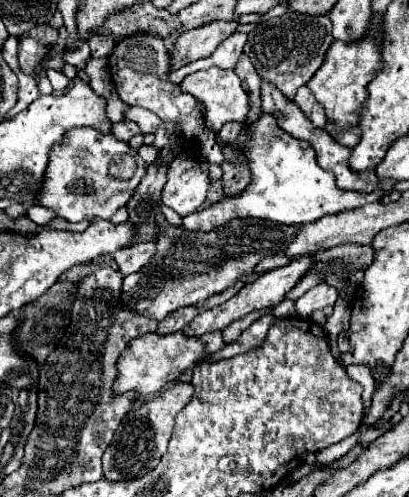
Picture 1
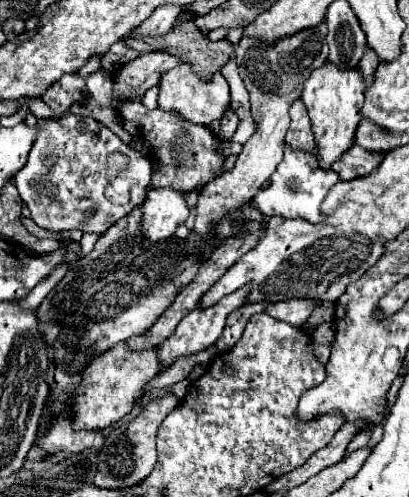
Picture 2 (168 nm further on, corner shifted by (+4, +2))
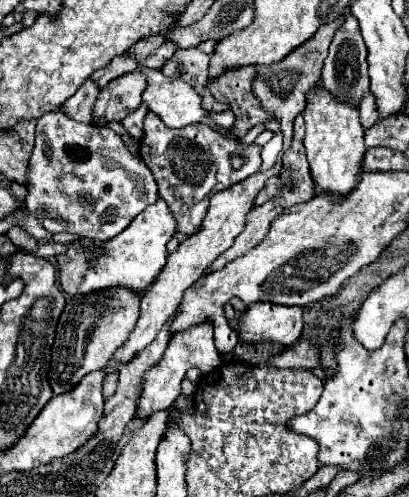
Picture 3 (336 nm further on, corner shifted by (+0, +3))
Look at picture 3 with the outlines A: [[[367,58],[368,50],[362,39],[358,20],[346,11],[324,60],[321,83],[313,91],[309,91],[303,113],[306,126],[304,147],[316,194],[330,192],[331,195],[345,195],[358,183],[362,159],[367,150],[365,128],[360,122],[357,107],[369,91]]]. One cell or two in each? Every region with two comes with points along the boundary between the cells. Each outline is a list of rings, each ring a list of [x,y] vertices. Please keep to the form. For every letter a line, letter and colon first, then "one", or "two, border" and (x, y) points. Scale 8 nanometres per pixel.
A: two, border (321, 82), (340, 102), (348, 102), (356, 107)

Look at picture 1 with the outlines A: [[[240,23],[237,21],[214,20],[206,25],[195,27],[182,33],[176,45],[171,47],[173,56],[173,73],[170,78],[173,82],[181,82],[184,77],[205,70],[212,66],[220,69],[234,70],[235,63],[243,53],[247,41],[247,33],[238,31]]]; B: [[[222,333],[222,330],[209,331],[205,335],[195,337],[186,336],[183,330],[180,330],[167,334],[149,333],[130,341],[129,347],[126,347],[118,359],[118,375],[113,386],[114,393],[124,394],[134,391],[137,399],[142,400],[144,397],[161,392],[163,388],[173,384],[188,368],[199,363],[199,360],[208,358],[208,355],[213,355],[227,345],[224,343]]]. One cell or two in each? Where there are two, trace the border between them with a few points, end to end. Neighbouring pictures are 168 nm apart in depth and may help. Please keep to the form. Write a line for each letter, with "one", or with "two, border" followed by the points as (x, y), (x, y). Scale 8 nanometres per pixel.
A: two, border (236, 31), (230, 34), (207, 56), (187, 62), (173, 70)
B: one

